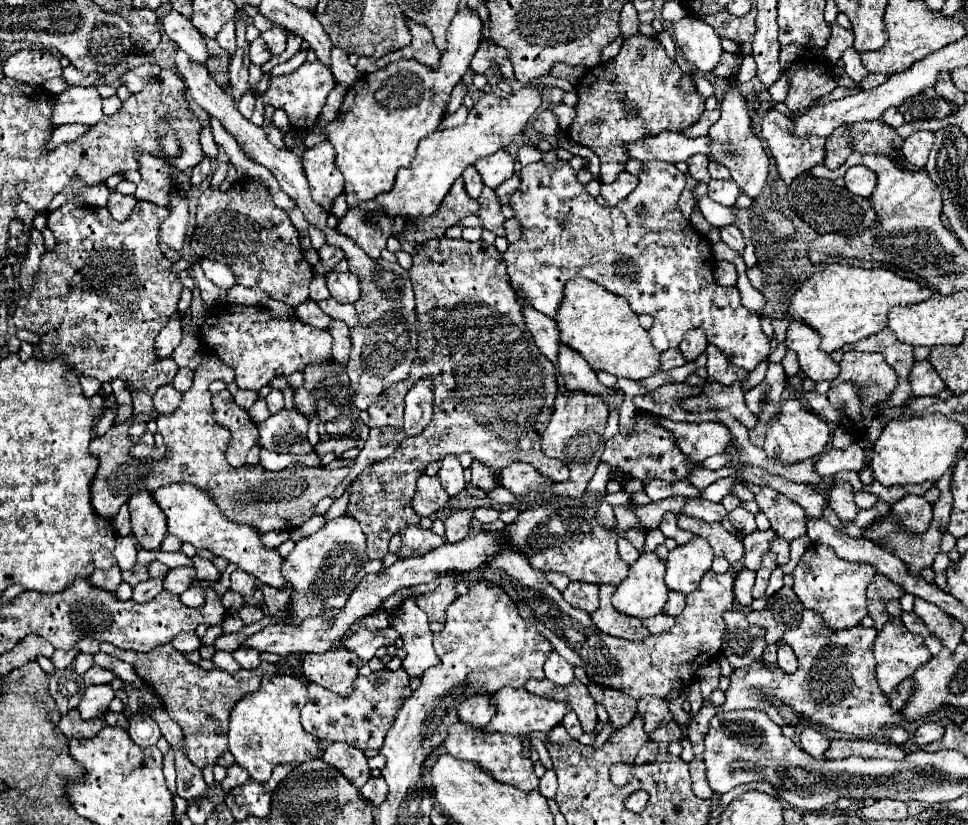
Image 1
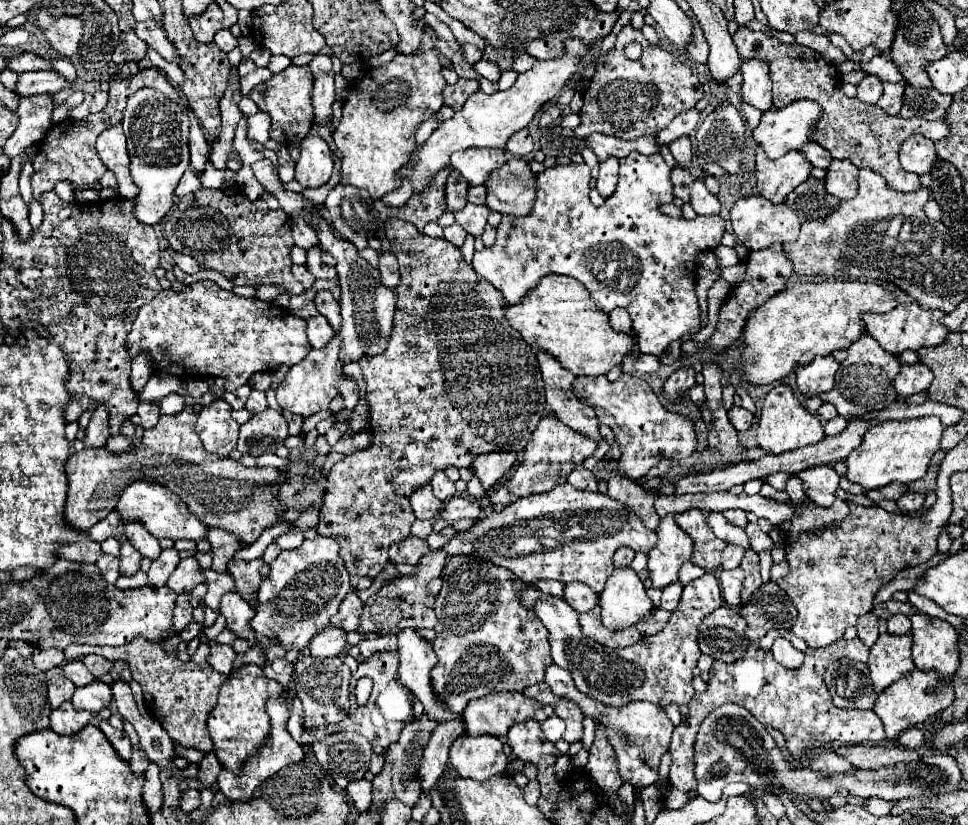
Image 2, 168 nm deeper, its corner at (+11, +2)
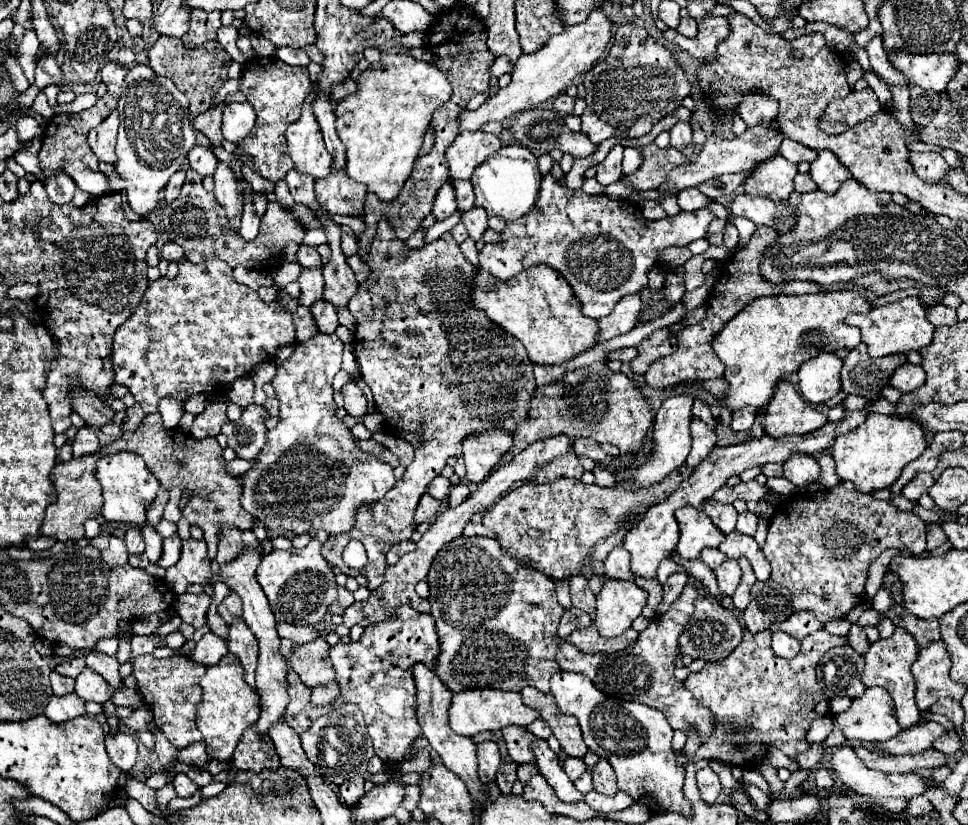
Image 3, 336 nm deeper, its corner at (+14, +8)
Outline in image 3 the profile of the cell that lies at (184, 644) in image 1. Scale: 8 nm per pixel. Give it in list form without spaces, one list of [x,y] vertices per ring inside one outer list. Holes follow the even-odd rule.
[[[185,593],[184,596],[176,596],[178,616],[194,628],[200,628],[200,626],[206,624],[208,606],[210,606],[210,596],[208,594]]]

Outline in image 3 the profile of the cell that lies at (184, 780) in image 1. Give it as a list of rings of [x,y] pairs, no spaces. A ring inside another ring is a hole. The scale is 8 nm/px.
[[[90,650],[88,656],[86,656],[86,666],[96,670],[98,674],[102,674],[106,678],[106,682],[114,688],[114,690],[120,690],[124,688],[124,680],[120,678],[118,674],[118,660],[114,656],[108,656],[108,654],[102,654],[98,650]]]

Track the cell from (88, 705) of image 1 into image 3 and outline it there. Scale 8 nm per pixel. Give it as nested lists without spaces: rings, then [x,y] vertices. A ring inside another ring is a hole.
[[[86,668],[86,670],[76,678],[76,688],[74,688],[74,692],[76,692],[82,700],[86,700],[86,702],[98,702],[98,704],[106,704],[106,702],[112,698],[112,694],[114,694],[114,690],[110,688],[110,684],[108,684],[100,674],[96,674],[96,672],[90,670],[90,668]]]

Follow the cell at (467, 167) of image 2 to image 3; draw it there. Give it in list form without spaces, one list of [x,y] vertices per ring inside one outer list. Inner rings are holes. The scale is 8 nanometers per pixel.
[[[462,132],[456,136],[452,146],[446,148],[446,160],[450,166],[452,180],[470,180],[474,168],[488,156],[496,154],[502,142],[494,134],[486,132]]]

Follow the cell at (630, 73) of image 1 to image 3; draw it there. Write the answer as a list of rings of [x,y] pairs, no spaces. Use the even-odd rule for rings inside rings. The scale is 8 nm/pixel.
[[[622,24],[616,30],[614,44],[608,56],[602,62],[598,62],[592,70],[586,72],[584,86],[586,86],[586,110],[582,114],[582,132],[588,134],[588,138],[594,144],[600,144],[602,140],[612,138],[612,136],[620,136],[620,138],[644,136],[646,132],[652,130],[652,126],[658,120],[662,120],[664,116],[680,108],[682,100],[692,90],[692,84],[684,68],[674,60],[672,52],[666,50],[662,44],[654,42],[654,38],[642,26],[636,26],[636,24]]]

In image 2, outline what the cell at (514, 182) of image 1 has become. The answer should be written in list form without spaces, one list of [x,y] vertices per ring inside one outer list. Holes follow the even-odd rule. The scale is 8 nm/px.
[[[469,186],[467,188],[467,202],[471,204],[483,204],[485,202],[485,188],[483,186]]]

